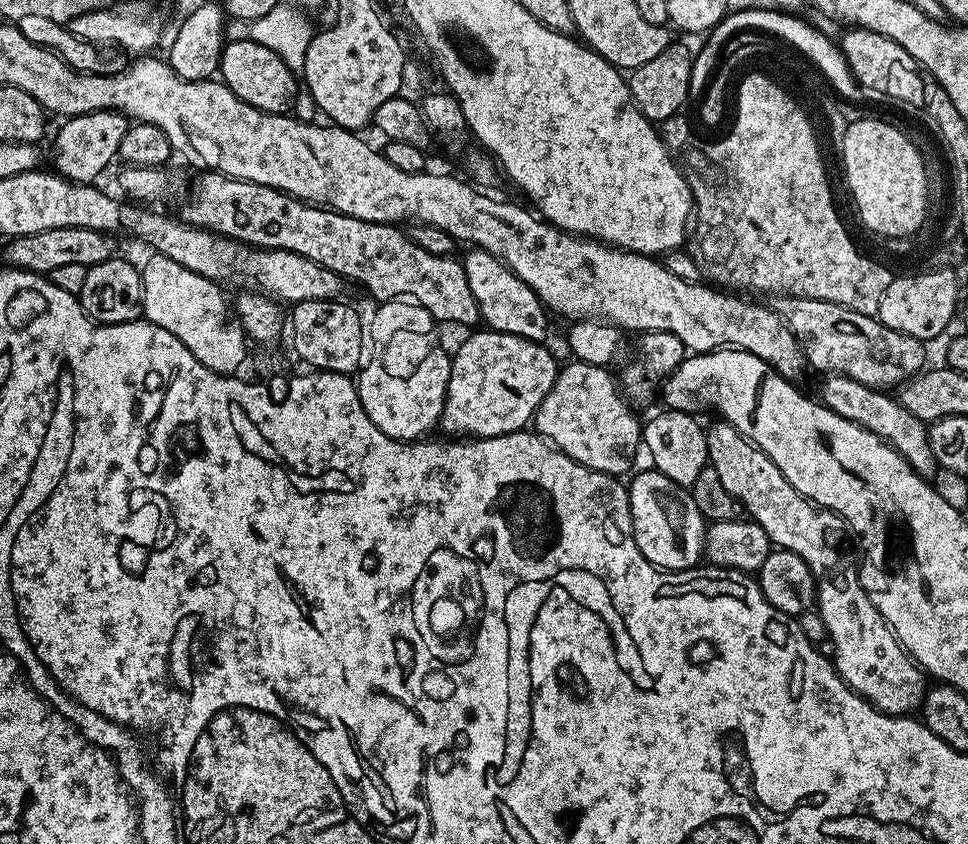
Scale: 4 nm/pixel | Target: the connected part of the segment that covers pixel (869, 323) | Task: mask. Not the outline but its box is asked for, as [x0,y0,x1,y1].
[768,295,927,390]

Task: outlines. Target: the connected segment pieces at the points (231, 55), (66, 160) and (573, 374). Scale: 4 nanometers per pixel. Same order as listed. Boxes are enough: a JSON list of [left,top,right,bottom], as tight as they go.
[[219,41,298,113],[55,112,129,184],[534,359,642,477]]

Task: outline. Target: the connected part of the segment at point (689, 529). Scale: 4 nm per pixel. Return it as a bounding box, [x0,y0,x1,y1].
[627,470,706,572]

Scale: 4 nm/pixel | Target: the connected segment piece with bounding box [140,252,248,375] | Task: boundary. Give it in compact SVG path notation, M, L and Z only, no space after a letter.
M152 252L141 265L143 282L143 317L149 323L169 330L207 369L224 375L235 375L248 360L247 335L237 321L228 320L230 302L226 300L223 287L178 262L171 261L164 254Z

